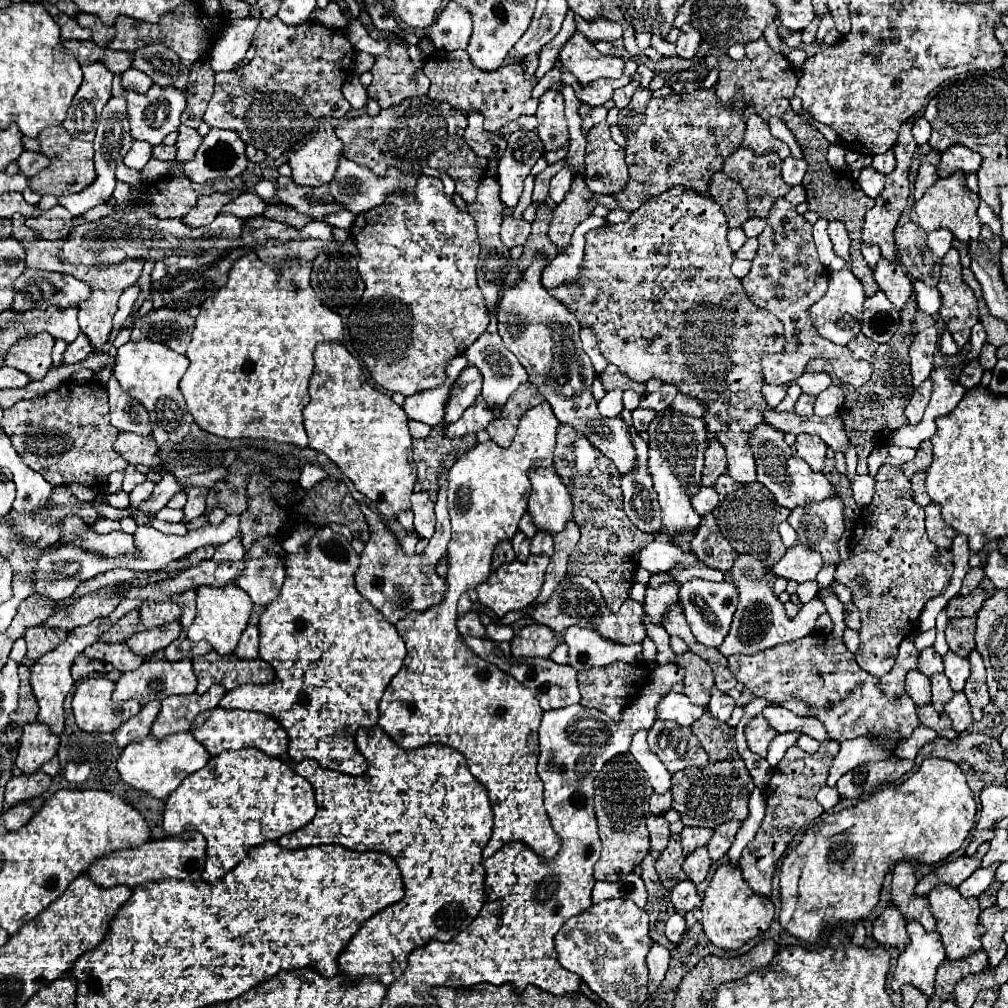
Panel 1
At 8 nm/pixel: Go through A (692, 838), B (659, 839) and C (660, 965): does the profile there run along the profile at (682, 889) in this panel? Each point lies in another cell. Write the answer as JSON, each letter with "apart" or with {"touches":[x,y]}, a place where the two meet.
{"A":"apart","B":"apart","C":"apart"}

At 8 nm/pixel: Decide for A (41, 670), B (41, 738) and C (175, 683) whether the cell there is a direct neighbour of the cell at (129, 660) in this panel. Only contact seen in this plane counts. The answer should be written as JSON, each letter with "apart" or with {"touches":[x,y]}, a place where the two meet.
{"A":{"touches":[89,645]},"B":"apart","C":{"touches":[135,668]}}

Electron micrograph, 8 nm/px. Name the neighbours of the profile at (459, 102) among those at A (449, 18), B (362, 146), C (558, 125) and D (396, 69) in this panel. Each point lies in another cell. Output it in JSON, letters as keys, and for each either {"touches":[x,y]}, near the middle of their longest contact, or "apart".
{"A":{"touches":[452,50]},"B":{"touches":[448,104]},"C":{"touches":[536,107]},"D":{"touches":[428,80]}}

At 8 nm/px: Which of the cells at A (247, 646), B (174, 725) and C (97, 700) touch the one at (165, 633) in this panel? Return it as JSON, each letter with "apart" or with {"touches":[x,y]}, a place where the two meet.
{"A":"apart","B":"apart","C":"apart"}

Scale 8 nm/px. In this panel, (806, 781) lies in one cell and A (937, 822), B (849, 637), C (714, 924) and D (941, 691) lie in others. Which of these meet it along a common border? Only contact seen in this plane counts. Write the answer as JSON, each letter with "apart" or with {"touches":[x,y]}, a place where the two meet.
{"A":{"touches":[813,822]},"B":"apart","C":{"touches":[749,884]},"D":"apart"}

